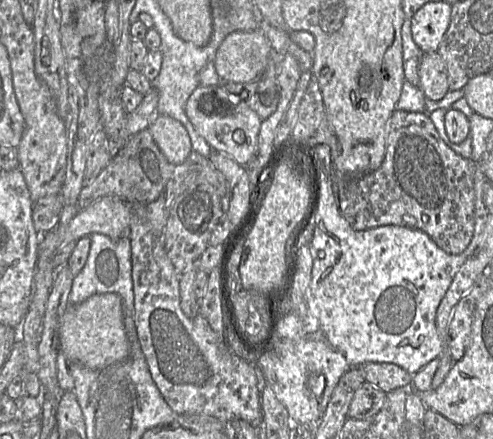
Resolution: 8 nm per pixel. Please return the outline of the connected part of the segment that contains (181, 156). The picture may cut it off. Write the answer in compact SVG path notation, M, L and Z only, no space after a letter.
M158 114L148 130L171 164L182 164L189 157L192 150L191 140L185 126L178 120Z

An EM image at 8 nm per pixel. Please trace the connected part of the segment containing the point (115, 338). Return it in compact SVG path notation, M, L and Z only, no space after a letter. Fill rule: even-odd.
M116 293L95 294L78 305L69 305L59 321L57 338L59 350L69 363L102 370L125 360L129 354L129 343L123 323L121 297Z

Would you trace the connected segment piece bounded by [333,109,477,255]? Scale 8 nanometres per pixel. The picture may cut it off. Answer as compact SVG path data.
M395 109L388 122L385 156L378 169L358 176L343 176L337 175L333 167L334 193L339 212L355 231L384 225L417 229L426 233L446 253L461 254L470 244L475 229L476 163L445 144L428 113Z

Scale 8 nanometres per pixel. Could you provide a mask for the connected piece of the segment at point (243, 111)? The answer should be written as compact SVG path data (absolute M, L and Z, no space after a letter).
M222 83L199 85L187 100L186 114L213 150L230 155L241 165L247 164L253 156L263 120L239 96L229 93Z

